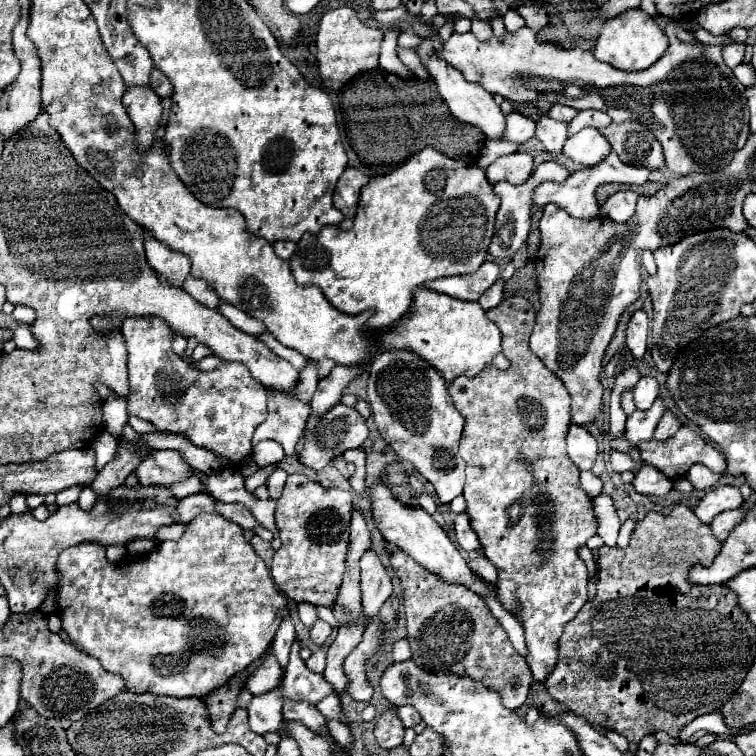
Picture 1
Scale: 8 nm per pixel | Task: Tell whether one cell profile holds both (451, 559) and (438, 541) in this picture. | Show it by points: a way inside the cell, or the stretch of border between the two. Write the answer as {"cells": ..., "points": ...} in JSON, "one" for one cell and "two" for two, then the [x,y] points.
{"cells":"one","points":[[449,553]]}

